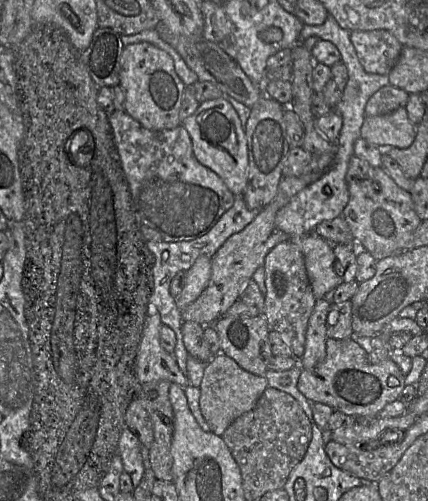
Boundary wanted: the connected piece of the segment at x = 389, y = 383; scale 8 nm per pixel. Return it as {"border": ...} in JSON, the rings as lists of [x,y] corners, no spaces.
{"border":[[[327,338],[325,359],[313,369],[302,370],[297,388],[310,402],[326,404],[356,418],[376,418],[388,403],[398,399],[405,377],[389,358],[372,364],[368,353],[352,338]]]}

